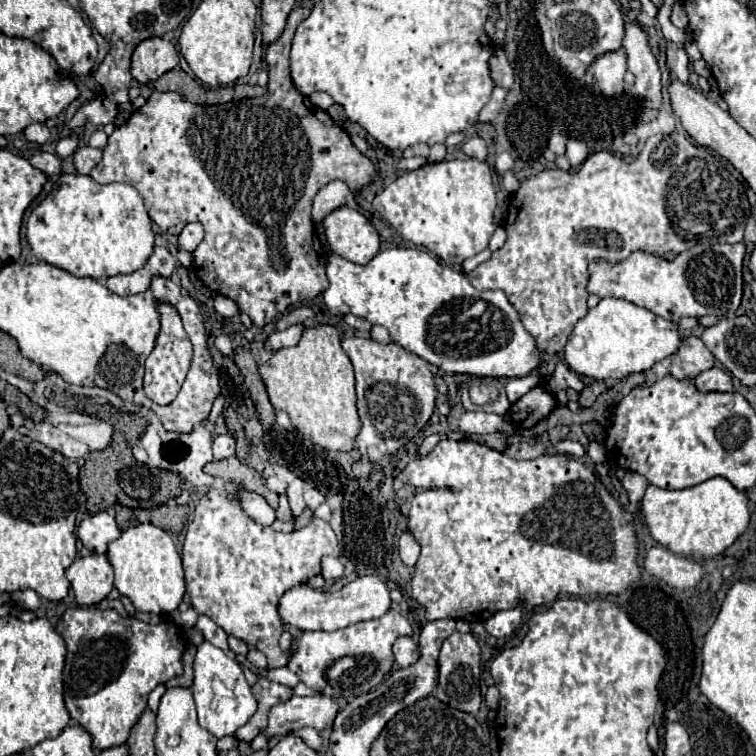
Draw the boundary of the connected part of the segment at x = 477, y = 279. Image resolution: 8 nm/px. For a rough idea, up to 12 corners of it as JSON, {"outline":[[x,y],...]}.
{"outline":[[652,135],[632,163],[520,183],[468,273],[544,353],[588,313],[590,261],[740,243],[716,153]]}

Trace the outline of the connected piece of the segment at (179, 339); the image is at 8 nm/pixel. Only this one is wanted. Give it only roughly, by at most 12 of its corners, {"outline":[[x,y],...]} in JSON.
{"outline":[[158,305],[162,331],[146,359],[144,391],[176,399],[192,345],[174,307]]}

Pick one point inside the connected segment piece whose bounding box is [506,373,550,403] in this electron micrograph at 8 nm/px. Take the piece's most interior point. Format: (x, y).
(516, 388)

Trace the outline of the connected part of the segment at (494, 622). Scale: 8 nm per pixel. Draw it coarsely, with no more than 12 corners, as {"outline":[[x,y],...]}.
{"outline":[[520,607],[498,611],[484,623],[496,639],[508,637],[522,623]]}

